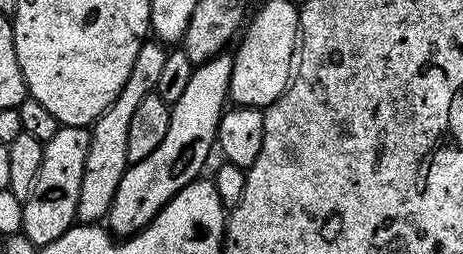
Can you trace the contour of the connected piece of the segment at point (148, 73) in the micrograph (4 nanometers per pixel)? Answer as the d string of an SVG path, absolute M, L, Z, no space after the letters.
M154 38L142 43L140 54L136 54L136 62L132 62L128 82L124 82L120 94L116 94L112 106L108 106L108 110L104 110L104 114L97 116L94 123L89 125L88 158L84 158L84 178L80 178L80 202L76 202L76 214L83 224L98 224L109 217L110 207L116 198L116 189L120 186L120 178L124 178L131 165L128 158L128 130L132 117L135 116L140 102L144 102L144 98L154 92L167 51L167 45Z

